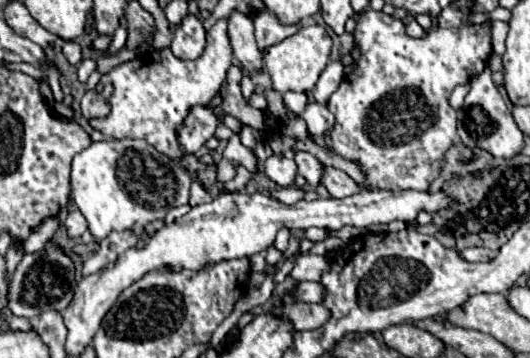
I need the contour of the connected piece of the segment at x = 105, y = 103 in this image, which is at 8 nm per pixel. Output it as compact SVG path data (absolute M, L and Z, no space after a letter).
M97 89L87 91L81 97L81 113L85 119L101 119L109 115L109 97L105 93L99 93Z

